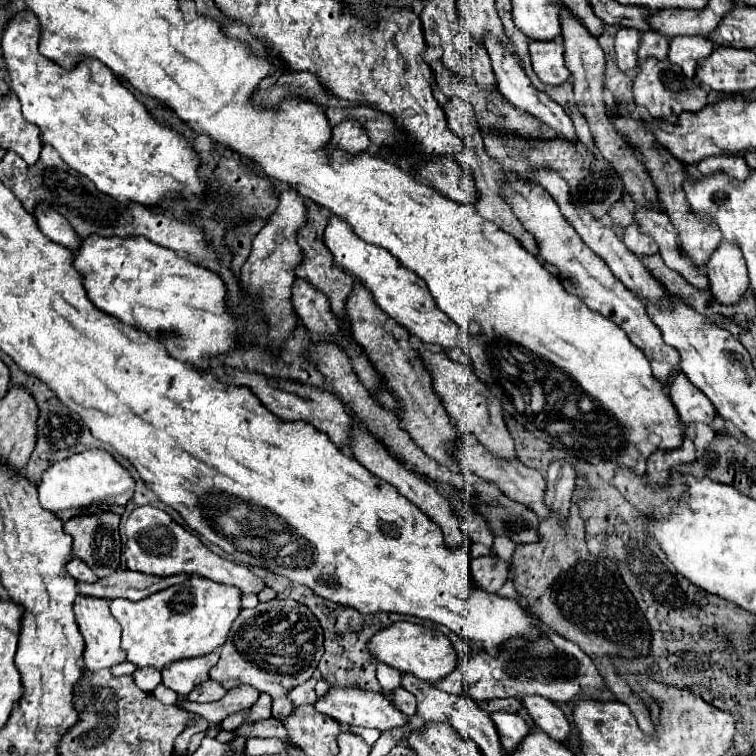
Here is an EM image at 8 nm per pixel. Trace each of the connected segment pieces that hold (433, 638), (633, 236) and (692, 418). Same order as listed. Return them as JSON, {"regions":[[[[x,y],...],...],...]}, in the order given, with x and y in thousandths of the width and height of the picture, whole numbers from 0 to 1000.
{"regions":[[[[525,823],[499,836],[488,849],[488,860],[493,860],[493,868],[501,876],[509,876],[528,889],[544,889],[554,899],[562,899],[570,905],[586,899],[604,881],[604,862],[589,839],[581,841],[573,831],[544,825],[544,823]]],[[[840,294],[827,302],[824,320],[843,339],[856,339],[856,336],[866,336],[869,333],[869,325],[864,320],[858,320],[858,315],[853,315],[853,310],[848,310],[848,304],[843,304]]],[[[893,489],[890,500],[885,500],[885,516],[888,529],[896,537],[896,545],[906,561],[914,558],[940,561],[940,556],[946,553],[943,534],[938,532],[938,526],[933,526],[933,521],[927,521],[927,516],[922,516],[911,505],[911,500],[903,497],[901,489]]]]}

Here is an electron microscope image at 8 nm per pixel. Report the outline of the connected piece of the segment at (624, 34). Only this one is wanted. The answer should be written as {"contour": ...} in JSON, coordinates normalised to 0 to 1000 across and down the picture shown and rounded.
{"contour":[[[819,37],[813,48],[813,71],[816,71],[816,87],[829,95],[843,87],[843,61],[848,58],[848,42]]]}

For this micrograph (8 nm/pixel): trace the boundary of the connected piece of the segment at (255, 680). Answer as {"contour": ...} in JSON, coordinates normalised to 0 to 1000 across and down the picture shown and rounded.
{"contour":[[[364,791],[358,796],[343,796],[337,804],[319,807],[319,812],[313,815],[313,820],[303,833],[303,844],[298,847],[298,854],[292,854],[290,876],[276,886],[276,897],[290,902],[298,913],[306,913],[319,905],[329,905],[343,915],[356,918],[361,923],[361,947],[374,952],[388,942],[388,931],[380,923],[382,913],[406,902],[414,894],[425,873],[425,865],[427,865],[427,831],[422,820],[414,815],[414,810],[390,794]]]}

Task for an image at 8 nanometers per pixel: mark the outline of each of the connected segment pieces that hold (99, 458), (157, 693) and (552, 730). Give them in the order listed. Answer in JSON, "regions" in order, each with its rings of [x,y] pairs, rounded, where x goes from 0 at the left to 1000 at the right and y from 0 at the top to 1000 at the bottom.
{"regions":[[[[112,595],[70,614],[52,638],[54,669],[65,677],[112,672],[126,667],[168,667],[176,659],[179,635],[142,595]]],[[[213,903],[202,914],[202,919],[221,933],[229,933],[235,929],[235,918]]],[[[716,921],[689,923],[689,926],[710,963],[716,963],[729,979],[750,981],[750,976],[755,971],[755,960],[753,960],[753,952],[747,950],[747,944],[742,942],[742,937],[737,937],[729,926],[716,923]]]]}

